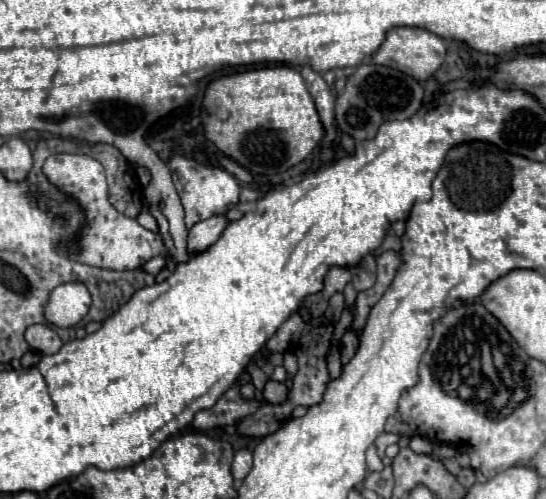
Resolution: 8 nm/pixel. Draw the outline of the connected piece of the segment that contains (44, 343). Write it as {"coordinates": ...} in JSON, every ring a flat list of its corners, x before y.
{"coordinates":[[42,324,30,326,26,330,26,342,42,354,54,354,54,352,58,352,58,348,62,348,60,336,52,328,42,326]]}

